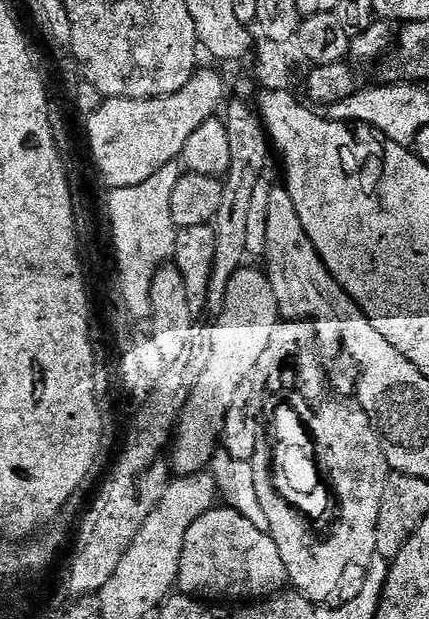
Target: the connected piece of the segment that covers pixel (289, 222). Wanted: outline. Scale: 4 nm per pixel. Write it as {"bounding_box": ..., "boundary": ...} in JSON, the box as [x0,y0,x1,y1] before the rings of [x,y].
{"bounding_box":[263,186,334,316],"boundary":[[[279,186],[268,195],[268,217],[266,218],[266,238],[263,241],[265,254],[263,259],[268,262],[266,275],[268,278],[268,287],[272,296],[276,299],[276,304],[284,304],[281,312],[288,312],[288,316],[304,316],[304,296],[318,296],[322,292],[328,292],[334,288],[333,281],[330,279],[324,264],[321,263],[316,249],[308,241],[308,236],[302,230],[300,219],[298,218],[292,199],[288,197],[285,187]]]}

